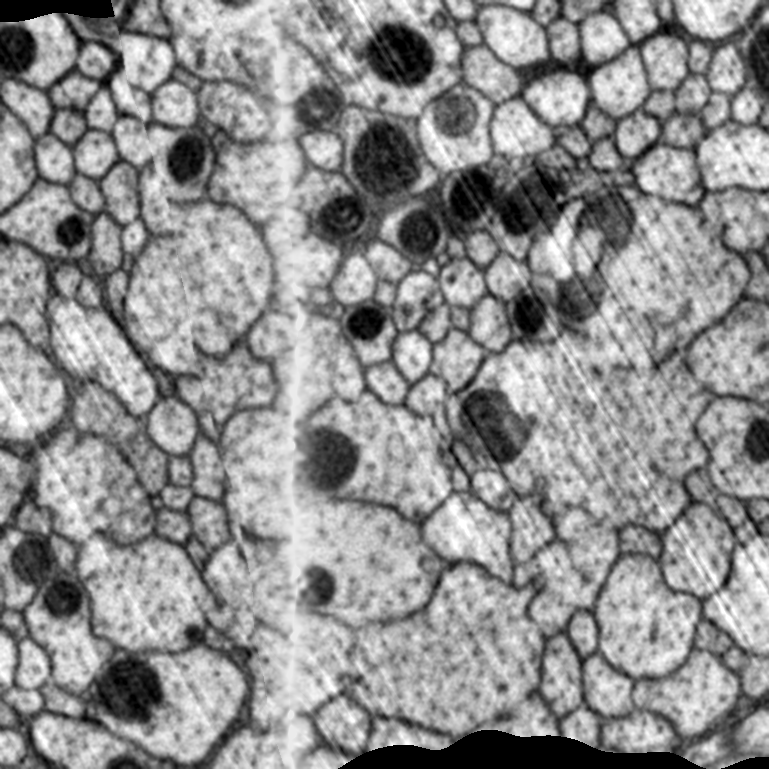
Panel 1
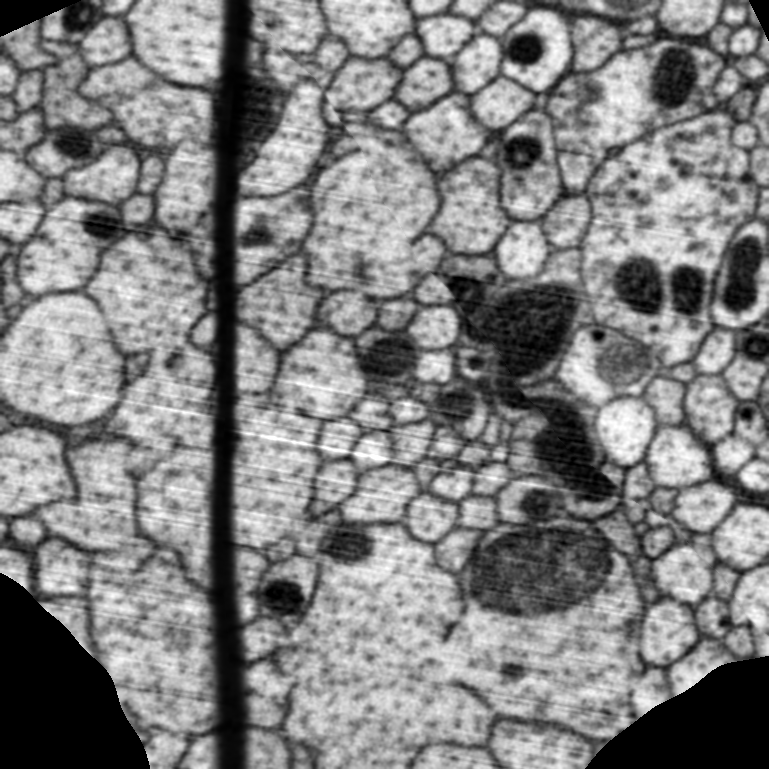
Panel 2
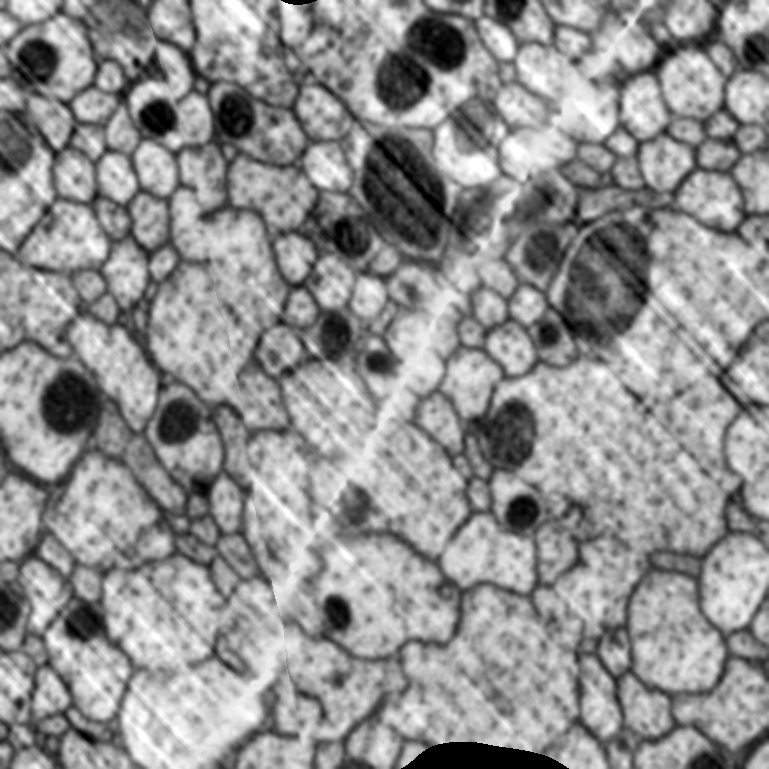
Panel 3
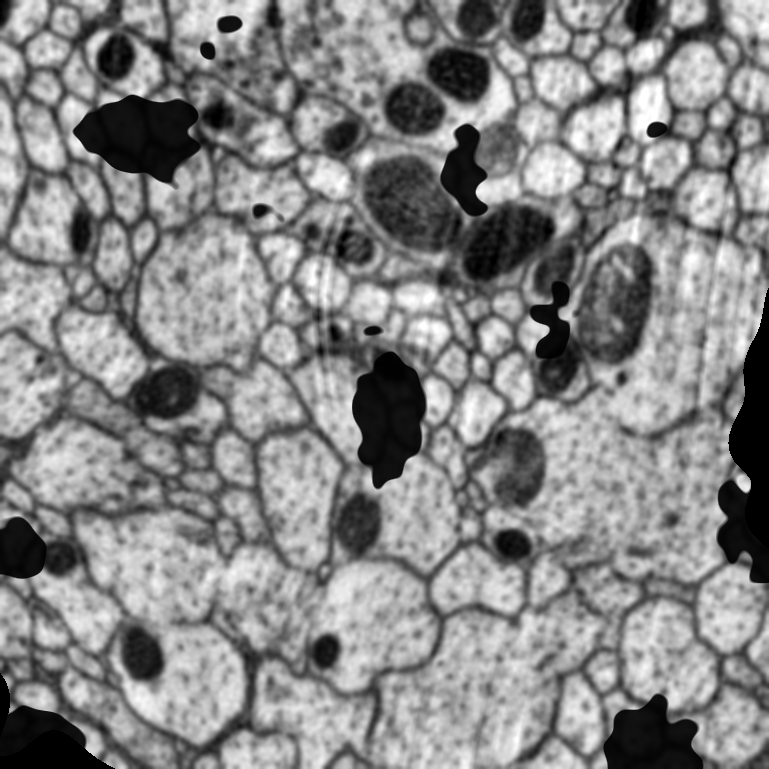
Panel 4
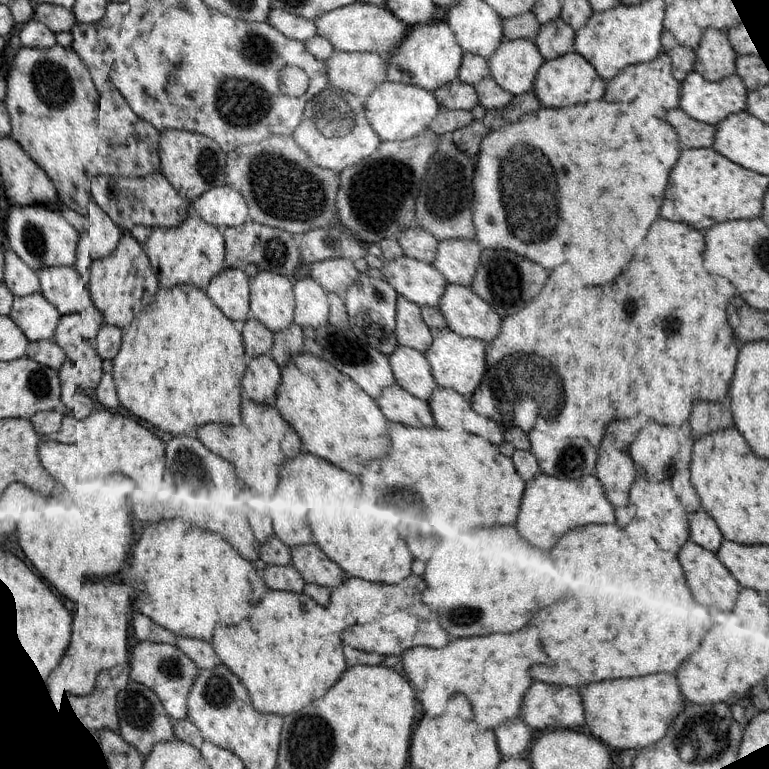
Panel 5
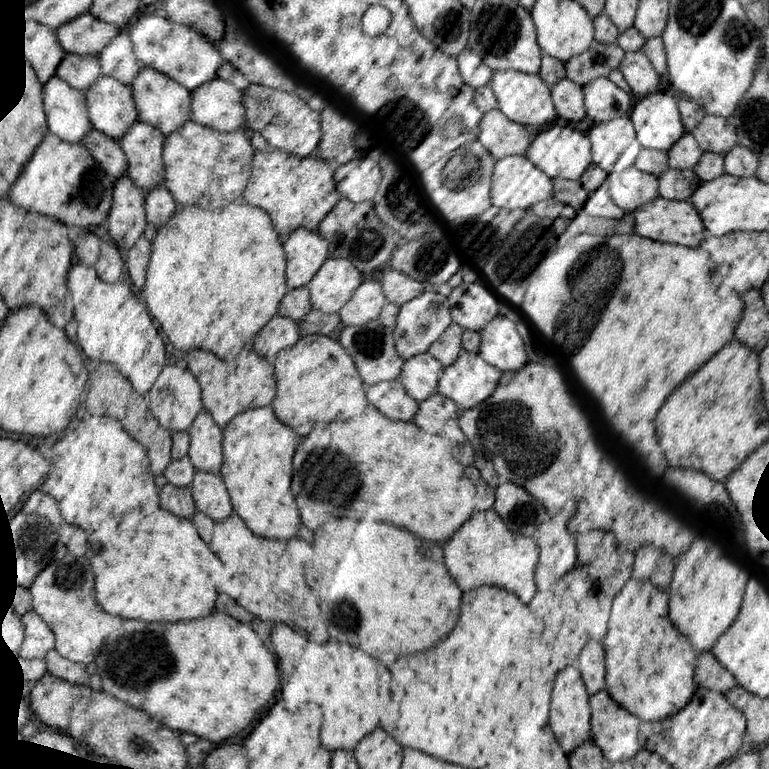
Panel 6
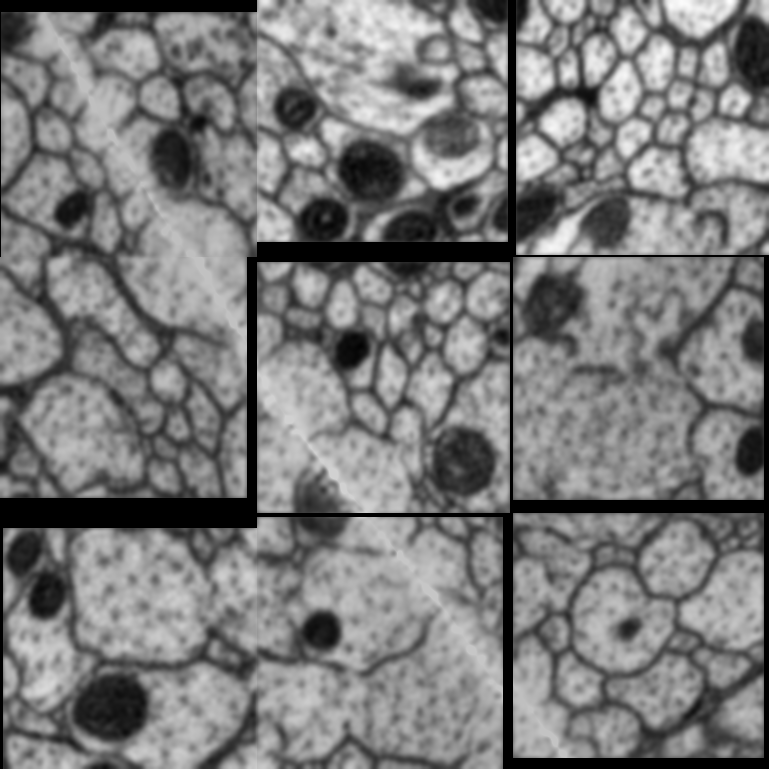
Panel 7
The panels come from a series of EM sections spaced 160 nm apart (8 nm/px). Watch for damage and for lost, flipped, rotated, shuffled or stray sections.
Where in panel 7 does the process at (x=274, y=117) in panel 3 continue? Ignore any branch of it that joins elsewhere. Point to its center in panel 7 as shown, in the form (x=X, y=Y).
(x=203, y=97)

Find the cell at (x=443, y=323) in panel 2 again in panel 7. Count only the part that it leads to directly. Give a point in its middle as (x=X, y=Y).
(x=309, y=284)

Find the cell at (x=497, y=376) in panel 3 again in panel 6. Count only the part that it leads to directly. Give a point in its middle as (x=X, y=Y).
(x=470, y=381)

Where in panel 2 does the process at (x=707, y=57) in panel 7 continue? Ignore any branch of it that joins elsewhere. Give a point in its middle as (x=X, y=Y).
(x=761, y=603)

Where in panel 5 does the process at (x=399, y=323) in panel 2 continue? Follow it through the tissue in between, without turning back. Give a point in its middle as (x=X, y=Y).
(x=258, y=339)

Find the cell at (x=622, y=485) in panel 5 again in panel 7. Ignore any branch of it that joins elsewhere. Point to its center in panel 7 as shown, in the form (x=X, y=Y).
(x=491, y=561)

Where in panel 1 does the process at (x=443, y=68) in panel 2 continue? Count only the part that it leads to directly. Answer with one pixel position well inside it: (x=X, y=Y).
(x=121, y=188)

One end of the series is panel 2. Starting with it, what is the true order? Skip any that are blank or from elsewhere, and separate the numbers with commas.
2, 3, 4, 5, 6, 1, 7

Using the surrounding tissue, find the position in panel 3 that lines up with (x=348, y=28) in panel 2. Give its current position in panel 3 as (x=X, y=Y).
(x=77, y=264)

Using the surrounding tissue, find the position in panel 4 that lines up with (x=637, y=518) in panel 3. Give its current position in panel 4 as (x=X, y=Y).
(x=640, y=555)

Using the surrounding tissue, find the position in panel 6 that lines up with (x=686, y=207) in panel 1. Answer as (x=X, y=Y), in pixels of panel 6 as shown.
(x=674, y=245)

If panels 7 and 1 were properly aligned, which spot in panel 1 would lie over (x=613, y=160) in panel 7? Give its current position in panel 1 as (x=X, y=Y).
(x=607, y=147)

